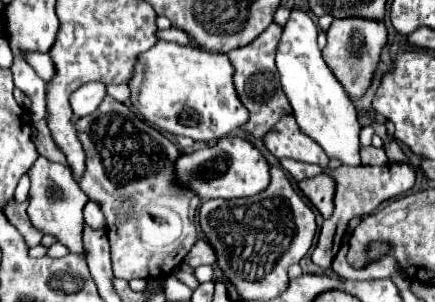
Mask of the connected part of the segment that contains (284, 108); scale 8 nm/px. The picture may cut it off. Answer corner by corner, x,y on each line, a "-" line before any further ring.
271,23
255,41
227,53
231,63
233,63
233,69
235,69
233,83
235,83
237,95
241,99
241,103
247,107
247,111
251,113
249,121
241,129
245,135
251,135
257,139
263,137
283,115
291,113
291,105
289,105
287,97
281,89
279,73
275,67
275,49
277,49
279,37
281,37
281,25

